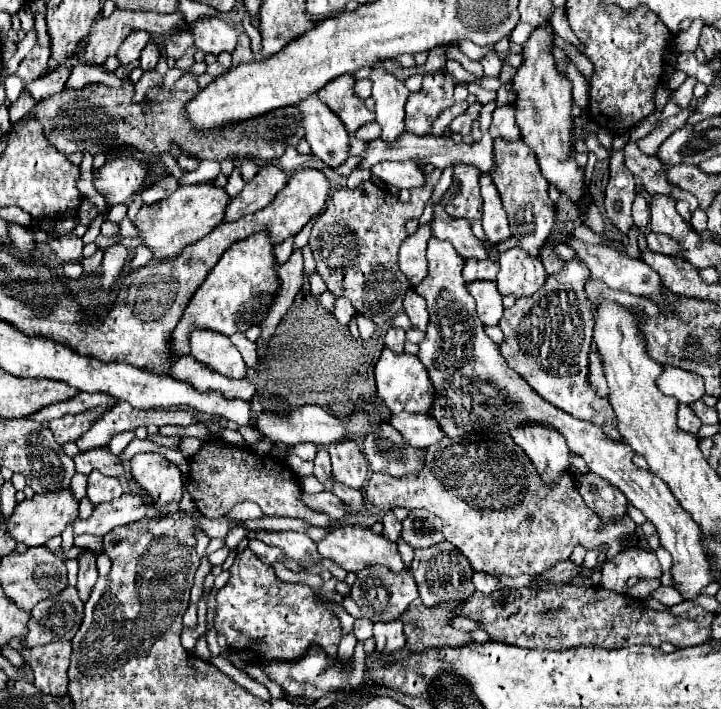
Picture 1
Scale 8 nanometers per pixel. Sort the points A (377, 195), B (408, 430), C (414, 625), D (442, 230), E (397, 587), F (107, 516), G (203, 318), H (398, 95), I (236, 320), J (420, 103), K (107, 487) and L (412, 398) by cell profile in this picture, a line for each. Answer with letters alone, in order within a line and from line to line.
A
B
C
D
E
F
G I
H
J
K
L

